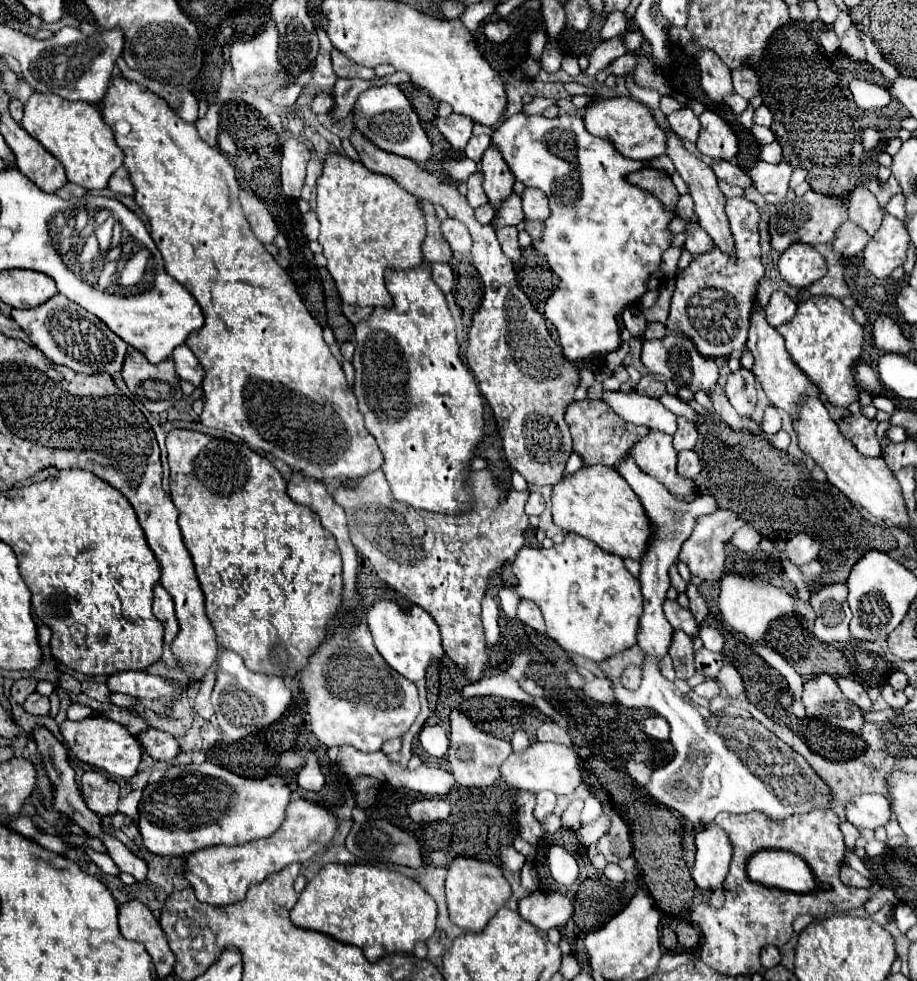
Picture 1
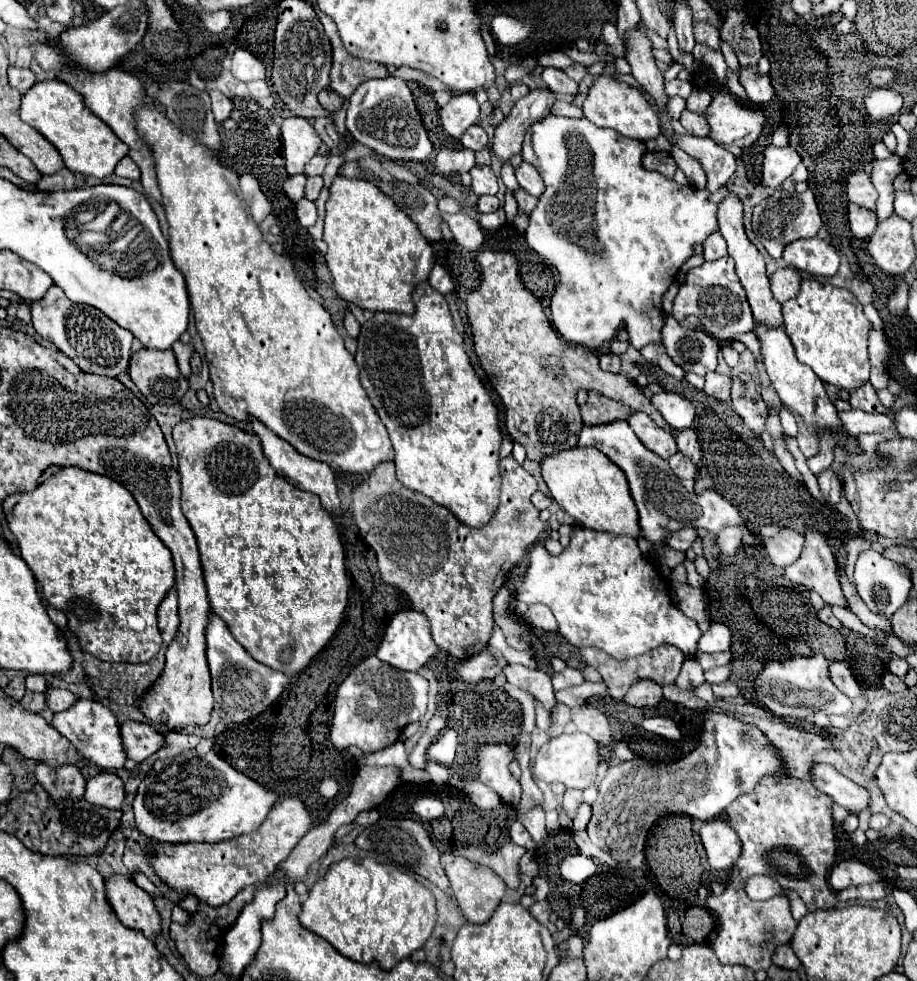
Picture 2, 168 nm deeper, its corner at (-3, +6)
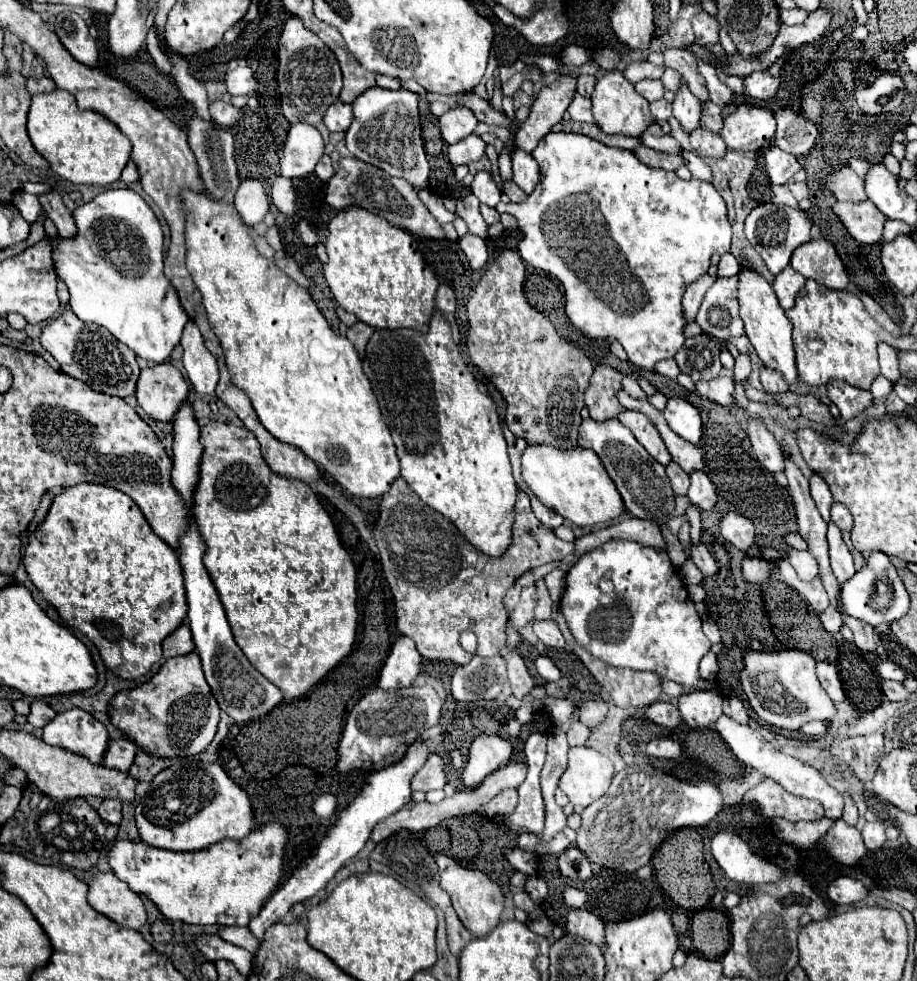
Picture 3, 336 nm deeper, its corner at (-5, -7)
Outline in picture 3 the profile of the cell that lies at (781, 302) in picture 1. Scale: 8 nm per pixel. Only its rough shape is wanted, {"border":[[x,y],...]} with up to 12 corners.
{"border":[[792,267],[776,275],[774,287],[784,311],[794,305],[806,279]]}

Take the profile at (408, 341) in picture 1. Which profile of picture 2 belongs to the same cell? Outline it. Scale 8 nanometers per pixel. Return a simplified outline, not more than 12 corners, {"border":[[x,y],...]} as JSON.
{"border":[[444,296],[376,312],[360,380],[398,480],[484,528],[498,412]]}

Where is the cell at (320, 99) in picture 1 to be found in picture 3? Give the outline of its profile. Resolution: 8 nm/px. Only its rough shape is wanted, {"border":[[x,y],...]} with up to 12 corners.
{"border":[[336,101],[324,115],[330,131],[346,131],[352,123],[352,105]]}

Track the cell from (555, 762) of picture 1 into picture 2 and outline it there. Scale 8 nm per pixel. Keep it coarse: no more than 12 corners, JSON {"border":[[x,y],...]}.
{"border":[[584,732],[550,738],[534,774],[584,790],[594,784],[598,744]]}

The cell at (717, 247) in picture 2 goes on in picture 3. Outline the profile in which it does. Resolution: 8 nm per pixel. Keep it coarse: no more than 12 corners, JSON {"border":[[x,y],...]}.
{"border":[[724,253],[718,263],[720,277],[732,277],[740,265],[732,253]]}

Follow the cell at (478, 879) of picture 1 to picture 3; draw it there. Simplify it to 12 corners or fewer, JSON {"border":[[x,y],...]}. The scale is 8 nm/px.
{"border":[[448,867],[440,885],[474,937],[498,925],[504,895],[482,871]]}

